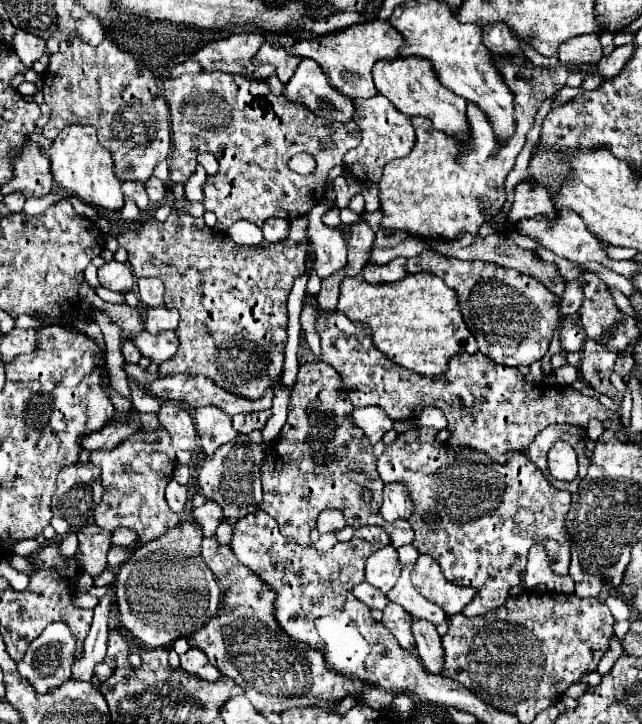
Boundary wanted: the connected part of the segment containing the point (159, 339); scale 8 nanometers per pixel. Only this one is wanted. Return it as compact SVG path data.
M143 331L133 339L133 343L137 345L137 349L141 351L143 357L151 359L157 365L163 361L169 361L179 349L179 339L173 331L161 333L161 335L151 335L151 333Z

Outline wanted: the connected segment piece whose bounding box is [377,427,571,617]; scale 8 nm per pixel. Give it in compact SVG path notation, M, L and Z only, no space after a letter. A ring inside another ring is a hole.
M415 427L399 435L395 443L385 447L383 455L377 461L377 471L383 483L403 483L409 489L409 497L413 501L413 515L407 521L415 531L413 547L421 555L431 555L441 565L447 581L477 589L475 601L467 605L463 615L477 617L491 609L503 607L509 591L517 585L523 585L527 555L533 545L543 545L551 569L559 575L565 575L569 569L569 545L563 521L571 503L571 493L551 487L551 483L545 481L541 469L525 453L513 453L507 457L505 465L499 465L489 457L483 457L483 453L447 453L445 445L441 445L435 435L437 429L427 427ZM425 511L437 513L441 517L441 523L435 527L423 523Z

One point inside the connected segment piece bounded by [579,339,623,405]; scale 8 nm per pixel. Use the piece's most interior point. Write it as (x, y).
(597, 363)

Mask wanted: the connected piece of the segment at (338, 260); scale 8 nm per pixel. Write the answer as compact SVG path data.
M319 219L315 223L313 221L309 223L307 235L309 235L311 247L317 253L317 267L315 267L315 271L317 271L317 275L321 279L325 279L331 273L335 273L335 271L345 267L345 261L347 261L347 243L343 239L341 229L327 227Z

